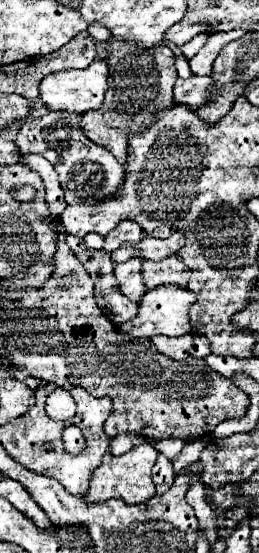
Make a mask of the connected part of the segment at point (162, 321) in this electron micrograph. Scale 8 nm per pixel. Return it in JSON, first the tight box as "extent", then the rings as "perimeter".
{"extent":[117,284,195,338],"perimeter":[[[169,284],[161,286],[161,288],[153,288],[149,292],[143,294],[141,302],[139,302],[139,312],[133,320],[127,320],[125,324],[121,324],[121,328],[117,328],[119,332],[131,334],[131,336],[145,336],[151,338],[155,334],[163,334],[163,336],[183,336],[187,332],[191,332],[189,326],[189,306],[195,302],[195,294],[185,290],[185,288],[173,288]]]}

